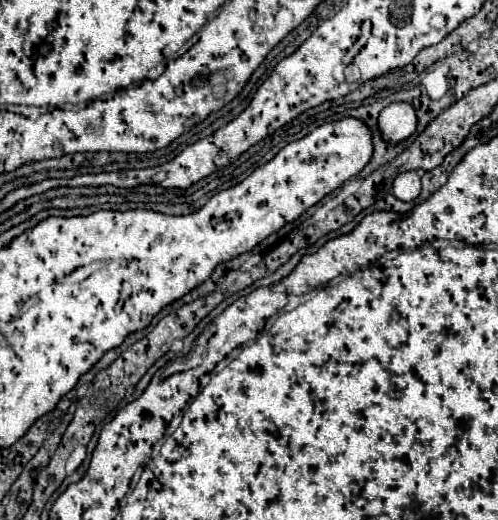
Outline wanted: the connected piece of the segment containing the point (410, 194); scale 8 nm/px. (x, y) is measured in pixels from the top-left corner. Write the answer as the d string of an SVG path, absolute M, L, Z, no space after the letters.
M405 172L405 174L399 174L395 180L393 180L393 188L391 188L393 196L403 200L403 202L411 202L419 196L421 192L421 178L417 172Z

